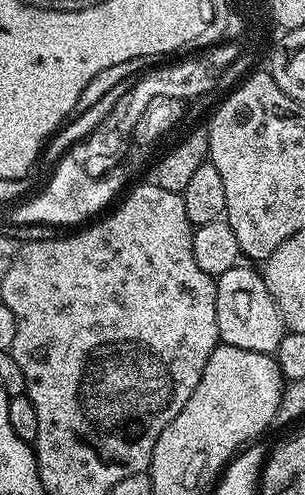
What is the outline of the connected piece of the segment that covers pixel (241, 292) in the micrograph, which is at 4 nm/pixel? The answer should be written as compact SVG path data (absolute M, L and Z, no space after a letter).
M237 265L215 279L217 289L217 329L219 330L220 344L228 343L237 349L253 349L253 353L275 353L285 334L283 318L265 285L262 274L251 267Z

